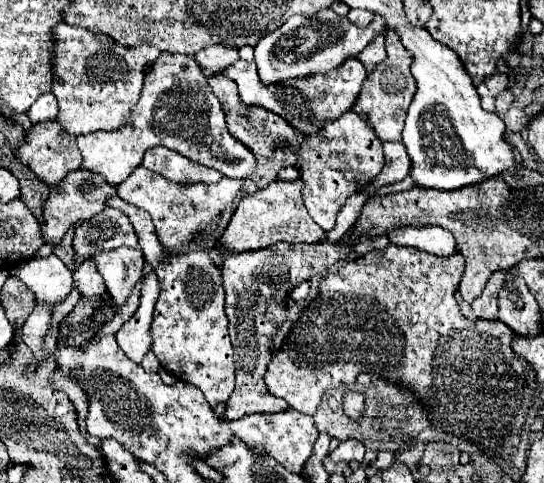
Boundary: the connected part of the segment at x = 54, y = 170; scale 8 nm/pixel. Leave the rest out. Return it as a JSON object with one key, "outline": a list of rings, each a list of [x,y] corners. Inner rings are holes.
{"outline":[[[46,120],[32,124],[32,128],[26,132],[24,142],[16,148],[16,158],[20,158],[22,166],[30,168],[46,186],[58,184],[68,172],[80,168],[80,150],[76,146],[76,136],[68,134],[58,120]]]}

